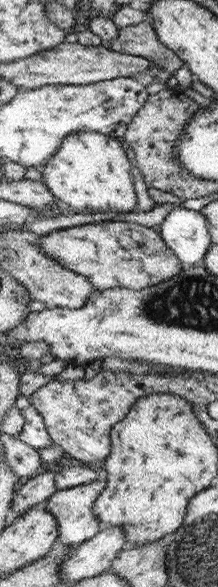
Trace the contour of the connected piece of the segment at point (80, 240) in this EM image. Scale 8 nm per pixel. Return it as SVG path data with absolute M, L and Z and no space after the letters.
M110 220L55 230L42 236L40 246L69 269L84 274L101 291L148 288L173 279L184 268L159 233L133 222Z

